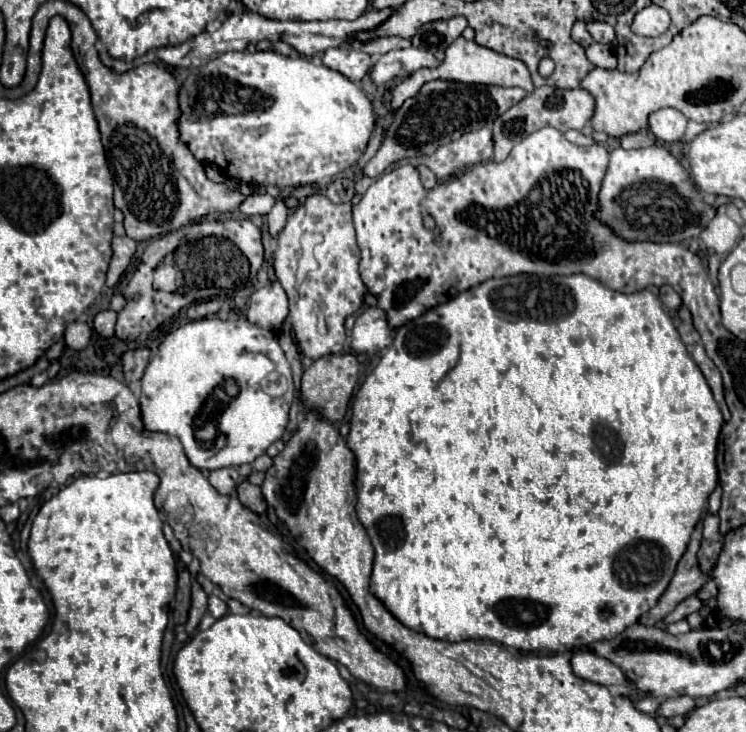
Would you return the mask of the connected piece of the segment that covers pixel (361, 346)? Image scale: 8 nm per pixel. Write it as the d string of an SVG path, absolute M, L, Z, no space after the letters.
M375 306L363 310L351 330L351 348L357 354L375 354L385 350L393 340L393 330L385 322L385 314Z

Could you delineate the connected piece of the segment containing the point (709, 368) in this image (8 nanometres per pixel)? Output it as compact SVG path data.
M701 344L693 346L691 356L693 356L693 360L697 362L699 370L703 372L703 376L705 376L705 380L707 380L707 384L709 384L713 396L715 396L715 402L717 402L717 406L719 406L721 412L723 412L723 418L729 420L729 410L727 410L727 406L725 406L725 400L723 400L723 384L721 384L721 374L719 374L719 370L717 370L717 366L709 360L709 356L705 354L705 350L703 350Z

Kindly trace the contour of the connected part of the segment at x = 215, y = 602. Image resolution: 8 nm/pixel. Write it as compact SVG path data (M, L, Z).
M209 596L209 614L213 618L221 618L227 610L227 604L223 600L219 600L217 596Z

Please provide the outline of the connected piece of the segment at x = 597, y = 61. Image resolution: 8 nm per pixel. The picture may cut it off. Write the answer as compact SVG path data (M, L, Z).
M591 44L587 50L585 50L589 62L593 66L599 66L599 68L617 68L617 58L613 54L613 48L607 46L607 44Z

